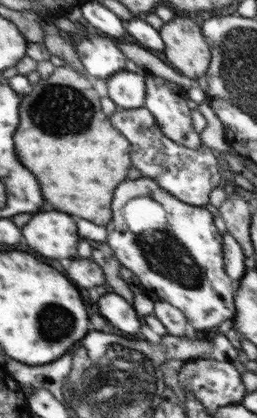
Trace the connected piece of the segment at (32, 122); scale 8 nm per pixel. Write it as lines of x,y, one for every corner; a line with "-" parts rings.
63,65
54,67
47,78
31,84
29,94
21,96
17,153
21,153
25,169
37,173
37,181
41,181
41,189
45,189
45,201
49,201
53,209
105,227
112,221
109,219
111,193
131,167
131,145
99,111
99,95
89,80
85,73

